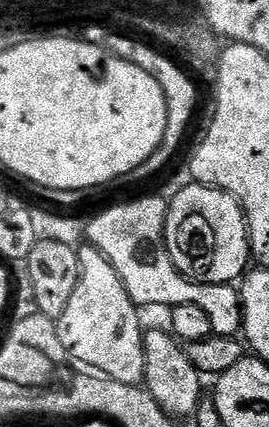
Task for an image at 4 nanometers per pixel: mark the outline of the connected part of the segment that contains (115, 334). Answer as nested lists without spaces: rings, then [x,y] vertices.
[[[82,245],[77,250],[80,278],[70,300],[63,309],[61,318],[56,320],[57,335],[72,361],[98,374],[104,374],[111,380],[119,380],[119,384],[138,385],[142,381],[145,369],[141,353],[143,352],[143,325],[138,307],[134,306],[131,296],[127,296],[127,288],[119,280],[115,268],[93,246]]]

